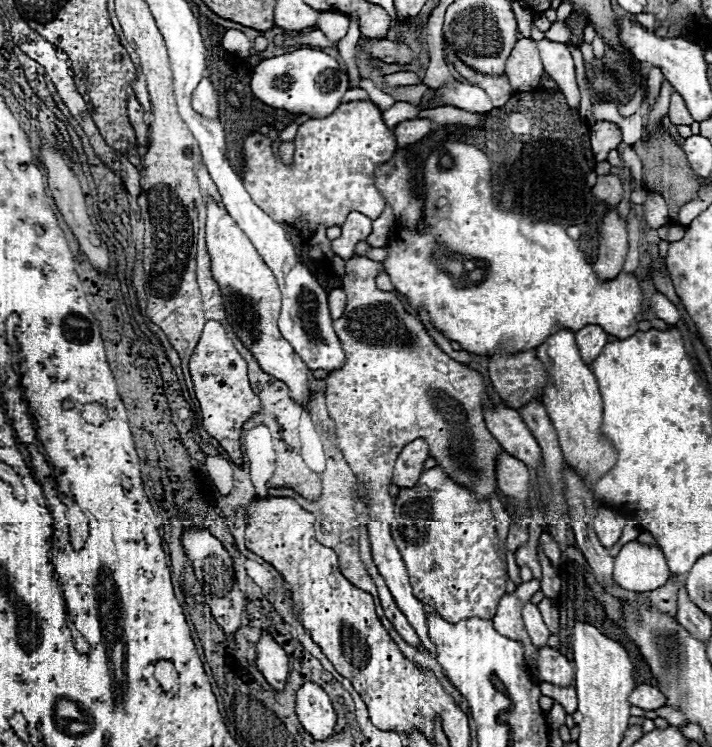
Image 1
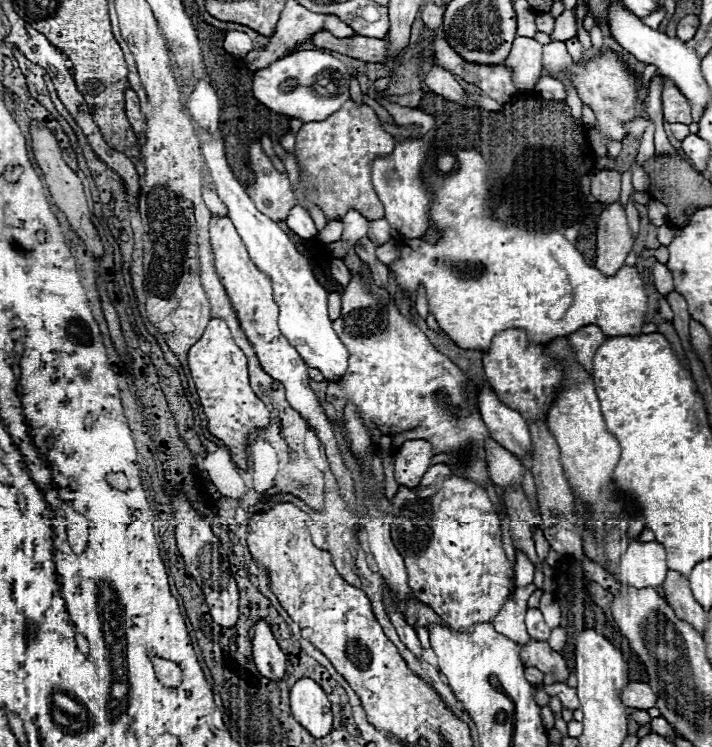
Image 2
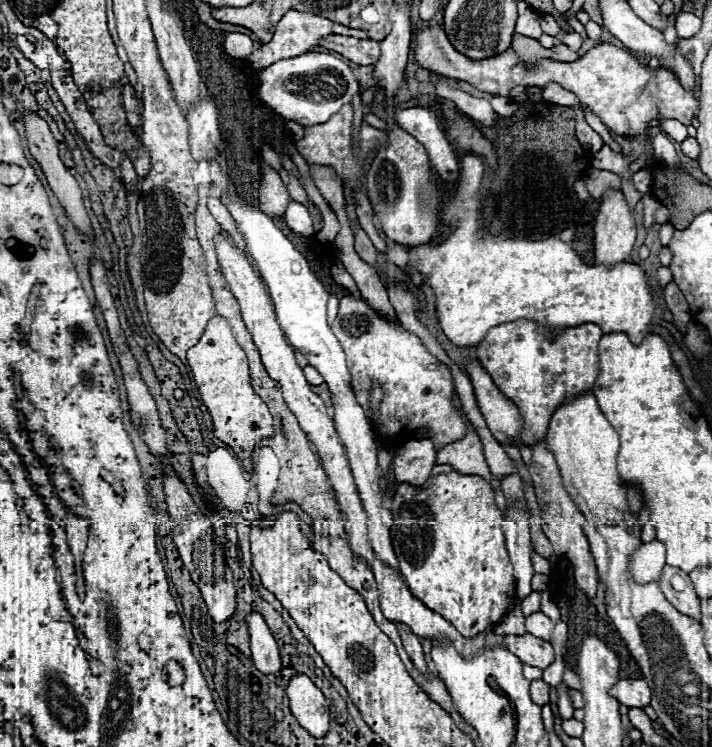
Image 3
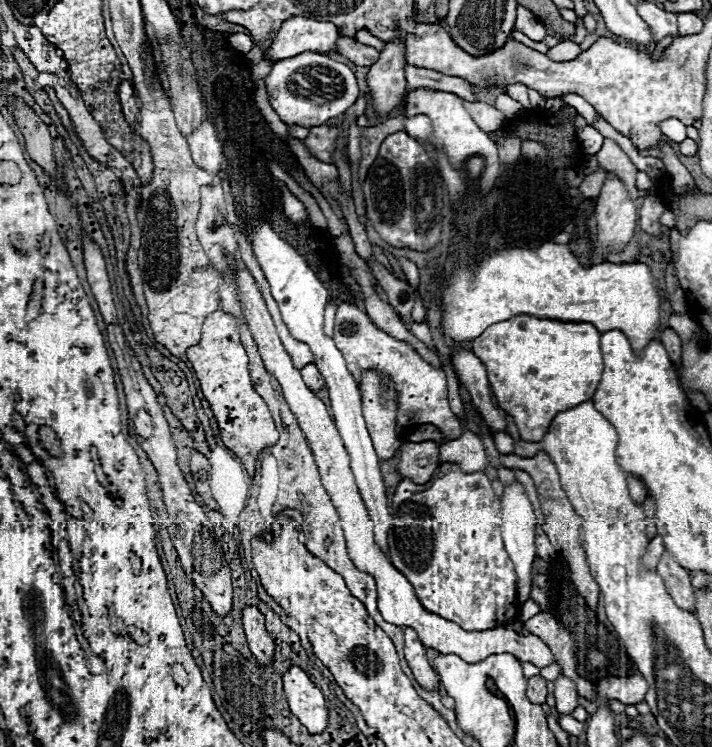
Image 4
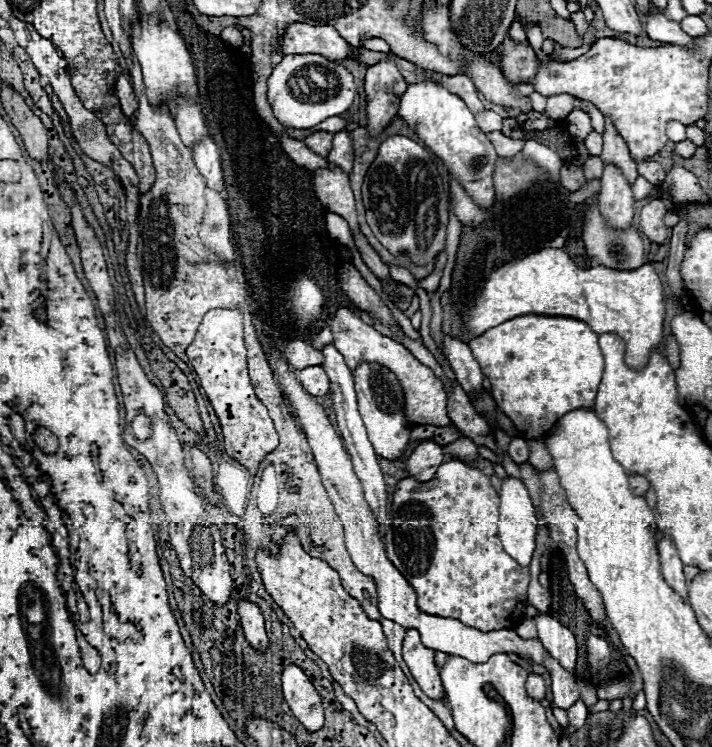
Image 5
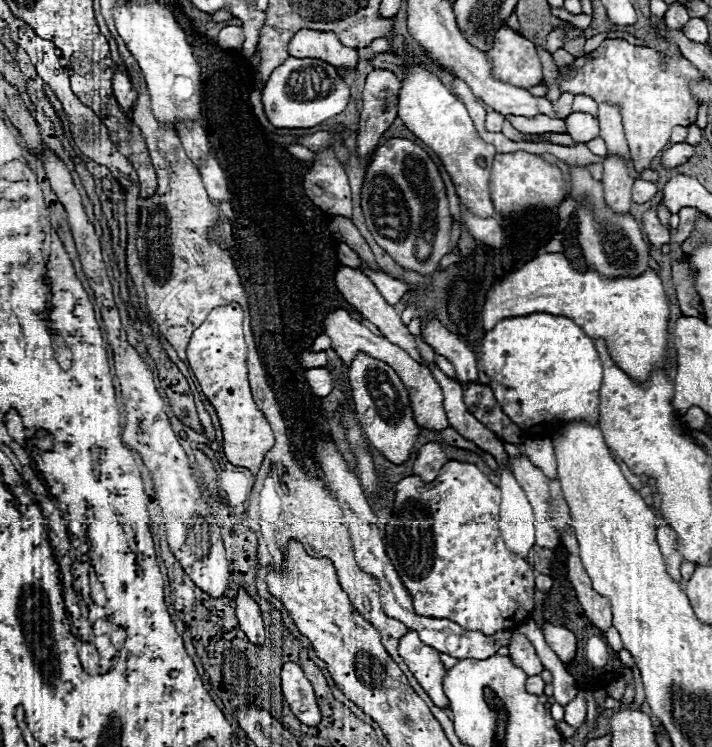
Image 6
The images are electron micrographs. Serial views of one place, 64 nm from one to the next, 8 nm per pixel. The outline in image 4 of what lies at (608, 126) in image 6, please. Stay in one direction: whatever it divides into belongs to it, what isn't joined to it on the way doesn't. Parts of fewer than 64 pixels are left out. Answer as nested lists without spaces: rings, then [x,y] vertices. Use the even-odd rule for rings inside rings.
[[[604,138],[604,146],[600,148],[600,152],[596,154],[598,158],[598,164],[602,170],[608,170],[608,172],[614,172],[620,176],[620,180],[626,184],[630,196],[636,200],[640,196],[644,196],[642,192],[636,190],[636,166],[630,162],[630,158],[626,156],[626,152],[610,138]]]

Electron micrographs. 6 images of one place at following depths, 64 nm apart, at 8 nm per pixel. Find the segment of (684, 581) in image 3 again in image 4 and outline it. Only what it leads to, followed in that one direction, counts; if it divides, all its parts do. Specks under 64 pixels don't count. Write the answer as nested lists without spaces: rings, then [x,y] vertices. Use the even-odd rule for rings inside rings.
[[[664,550],[660,562],[658,562],[658,574],[664,580],[666,588],[670,590],[670,596],[680,608],[686,608],[688,612],[694,612],[694,588],[690,584],[688,572]]]

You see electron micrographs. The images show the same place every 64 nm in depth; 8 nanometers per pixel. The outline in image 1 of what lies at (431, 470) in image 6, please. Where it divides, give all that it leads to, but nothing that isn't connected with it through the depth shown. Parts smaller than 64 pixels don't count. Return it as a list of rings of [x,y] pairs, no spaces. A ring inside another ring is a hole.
[[[418,438],[404,446],[404,450],[398,454],[396,466],[394,466],[394,482],[400,488],[412,488],[416,486],[420,474],[424,472],[424,462],[428,460],[428,444],[426,440]]]

